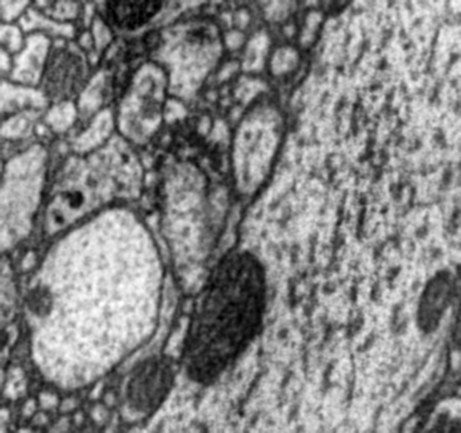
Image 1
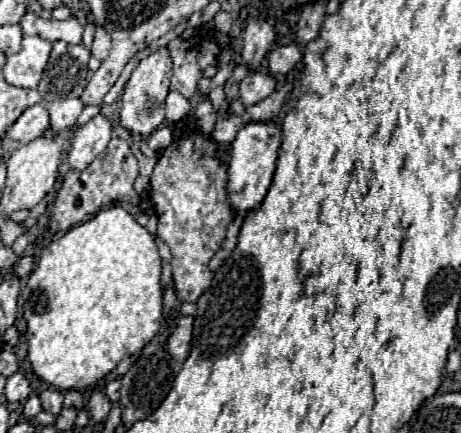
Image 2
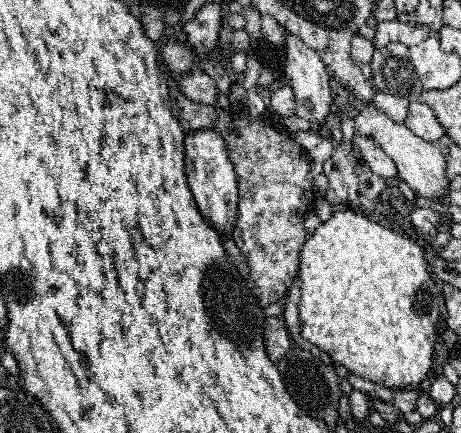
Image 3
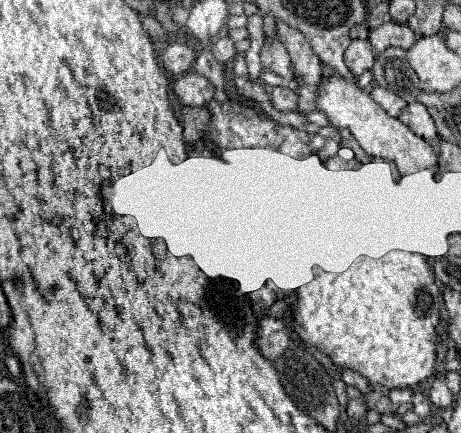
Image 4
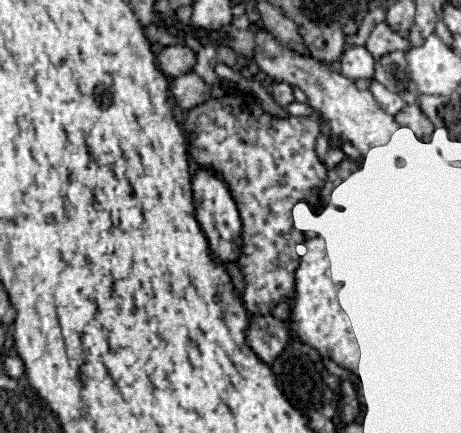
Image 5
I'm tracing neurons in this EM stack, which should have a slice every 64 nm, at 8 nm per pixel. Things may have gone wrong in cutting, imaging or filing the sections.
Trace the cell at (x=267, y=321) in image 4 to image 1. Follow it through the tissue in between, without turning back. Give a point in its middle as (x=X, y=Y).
(x=173, y=350)

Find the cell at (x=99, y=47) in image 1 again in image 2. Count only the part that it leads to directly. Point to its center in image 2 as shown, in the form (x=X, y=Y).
(x=100, y=48)

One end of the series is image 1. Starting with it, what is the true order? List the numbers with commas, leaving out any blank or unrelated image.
1, 2, 3, 4, 5

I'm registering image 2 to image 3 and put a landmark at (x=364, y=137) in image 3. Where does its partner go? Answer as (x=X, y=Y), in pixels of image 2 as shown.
(x=96, y=137)

